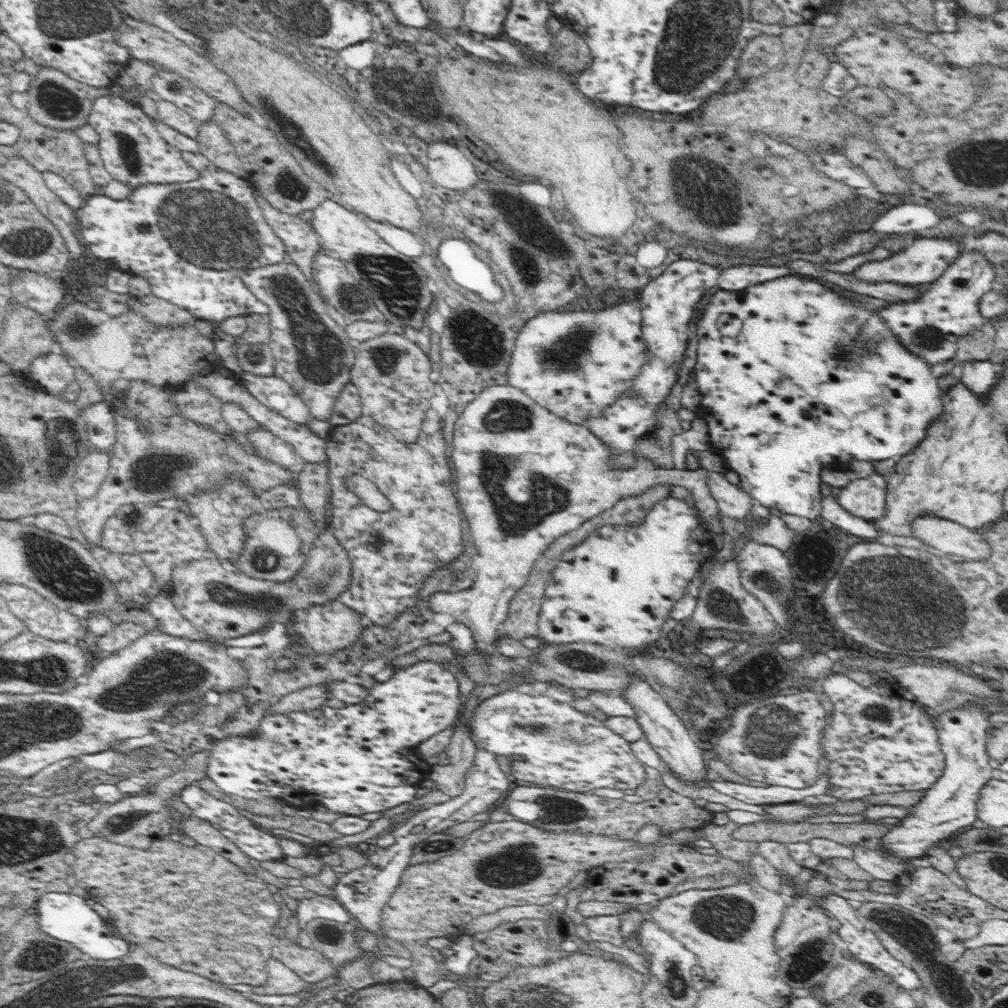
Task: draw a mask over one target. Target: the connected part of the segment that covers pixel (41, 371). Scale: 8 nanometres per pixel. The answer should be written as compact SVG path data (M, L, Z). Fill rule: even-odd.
M53 351L42 358L36 357L29 366L27 377L36 381L42 390L46 390L50 395L60 397L68 388L68 385L76 380L75 367L60 352Z

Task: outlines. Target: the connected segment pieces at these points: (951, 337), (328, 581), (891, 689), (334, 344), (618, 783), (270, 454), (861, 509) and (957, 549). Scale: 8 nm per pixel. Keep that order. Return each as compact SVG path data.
M979 250L962 253L950 266L945 268L942 276L931 283L914 301L892 303L878 308L880 318L888 324L888 328L894 332L894 336L899 340L899 343L914 356L919 356L931 366L946 362L955 358L956 346L962 336L972 332L972 330L982 328L984 315L980 313L980 299L984 293L997 286L995 272L996 266Z
M328 528L315 541L310 558L292 580L271 581L244 576L244 573L233 570L217 557L207 555L200 560L177 564L172 569L172 590L168 596L198 629L216 639L227 639L260 632L273 624L288 625L293 620L293 612L336 600L348 588L349 580L352 580L352 567L348 552L340 547Z
M830 674L818 688L823 698L832 704L830 716L825 719L821 754L828 760L828 796L839 800L858 800L870 794L901 793L907 790L927 790L942 774L945 756L942 752L935 722L916 701L914 694L893 680L883 687L873 684L864 688L845 675Z
M282 261L248 269L242 277L252 294L269 308L271 339L267 345L275 356L274 375L288 381L312 417L328 422L334 414L336 398L350 383L349 369L355 363L354 343L328 315L316 287L294 263Z
M556 682L523 683L481 701L470 718L468 731L477 749L511 758L512 778L580 793L591 793L598 788L635 789L646 780L645 764L632 754L630 743L608 729L586 705L589 705L586 698L574 696L572 690Z
M260 427L250 431L246 437L255 447L255 454L258 454L261 458L278 464L295 475L298 475L304 469L306 462L296 454L294 448L268 430Z
M880 473L850 481L836 496L844 510L860 518L876 521L886 514L887 482Z
M932 514L926 516L918 516L916 520L912 520L914 538L924 542L927 546L936 549L939 554L958 554L964 560L986 560L992 549L988 548L989 544L982 536L980 531L972 531L963 524L958 524L952 520L938 518Z

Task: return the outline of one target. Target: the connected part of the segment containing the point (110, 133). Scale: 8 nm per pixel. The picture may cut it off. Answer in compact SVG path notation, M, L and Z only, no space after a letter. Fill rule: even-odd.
M110 93L94 101L87 124L98 133L98 150L104 169L114 180L133 187L139 184L192 182L200 172L192 168L178 148L168 144L137 102L126 101Z

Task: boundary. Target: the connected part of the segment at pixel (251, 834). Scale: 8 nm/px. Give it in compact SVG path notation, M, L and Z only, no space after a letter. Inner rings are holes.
M188 786L188 788L182 789L180 792L182 796L182 802L185 802L192 810L193 814L202 820L207 820L216 830L220 830L226 838L230 838L233 843L249 858L259 860L260 862L270 862L270 865L274 862L281 862L284 858L284 852L278 843L279 836L270 836L266 832L262 832L262 828L254 826L252 820L246 820L244 816L240 816L240 812L236 808L232 808L230 804L226 802L220 802L216 800L214 796L206 794L202 788L198 786Z

